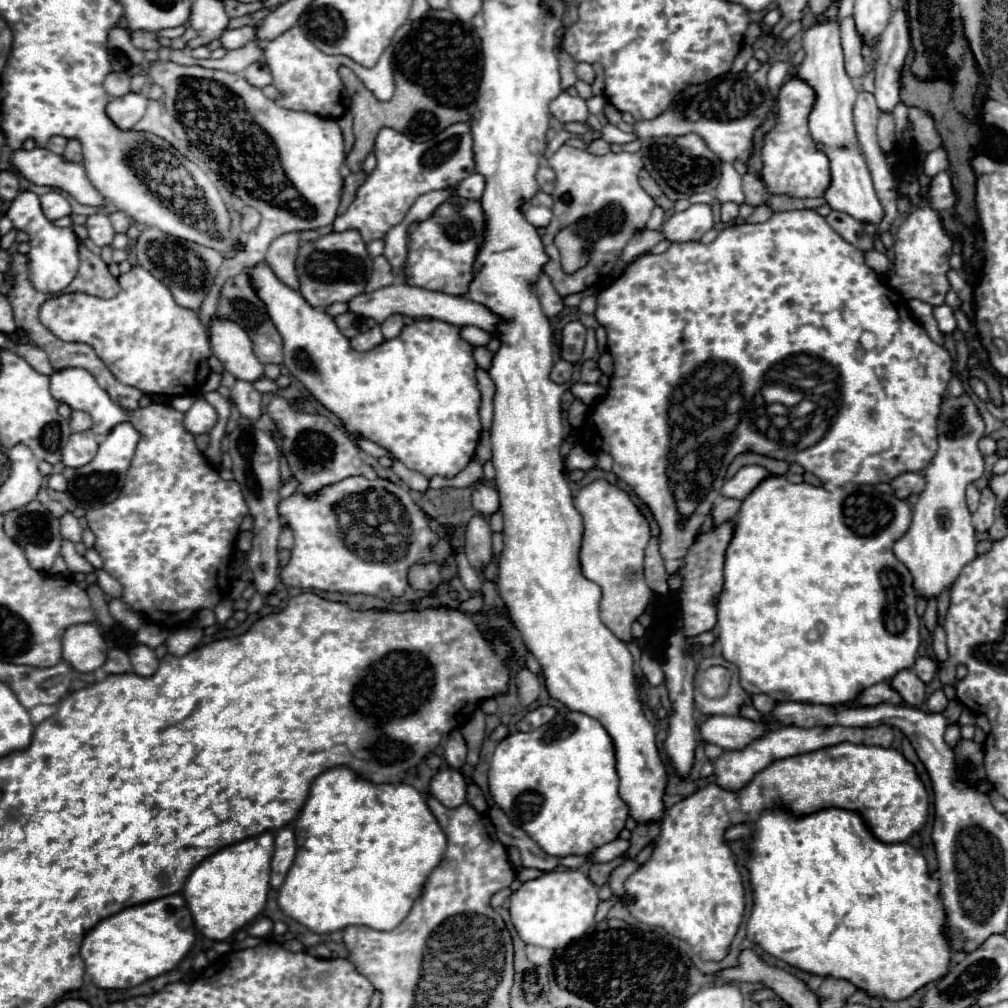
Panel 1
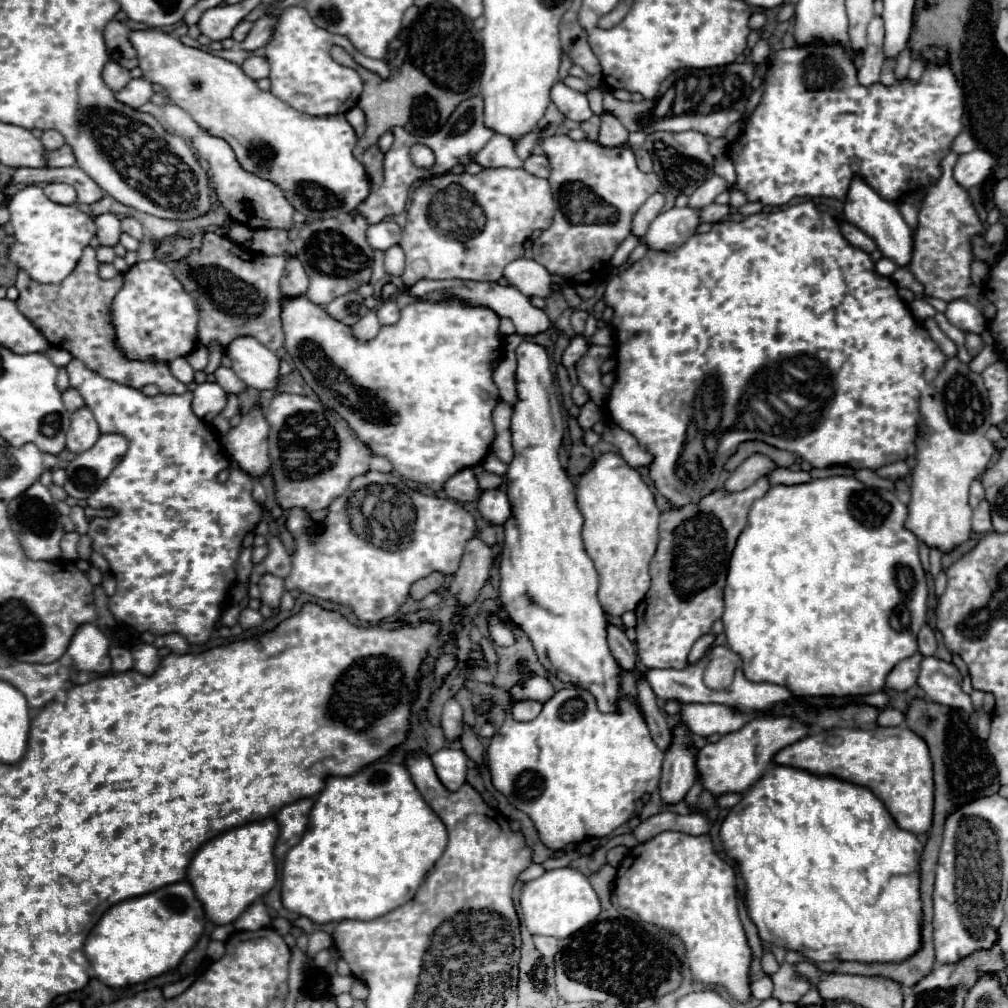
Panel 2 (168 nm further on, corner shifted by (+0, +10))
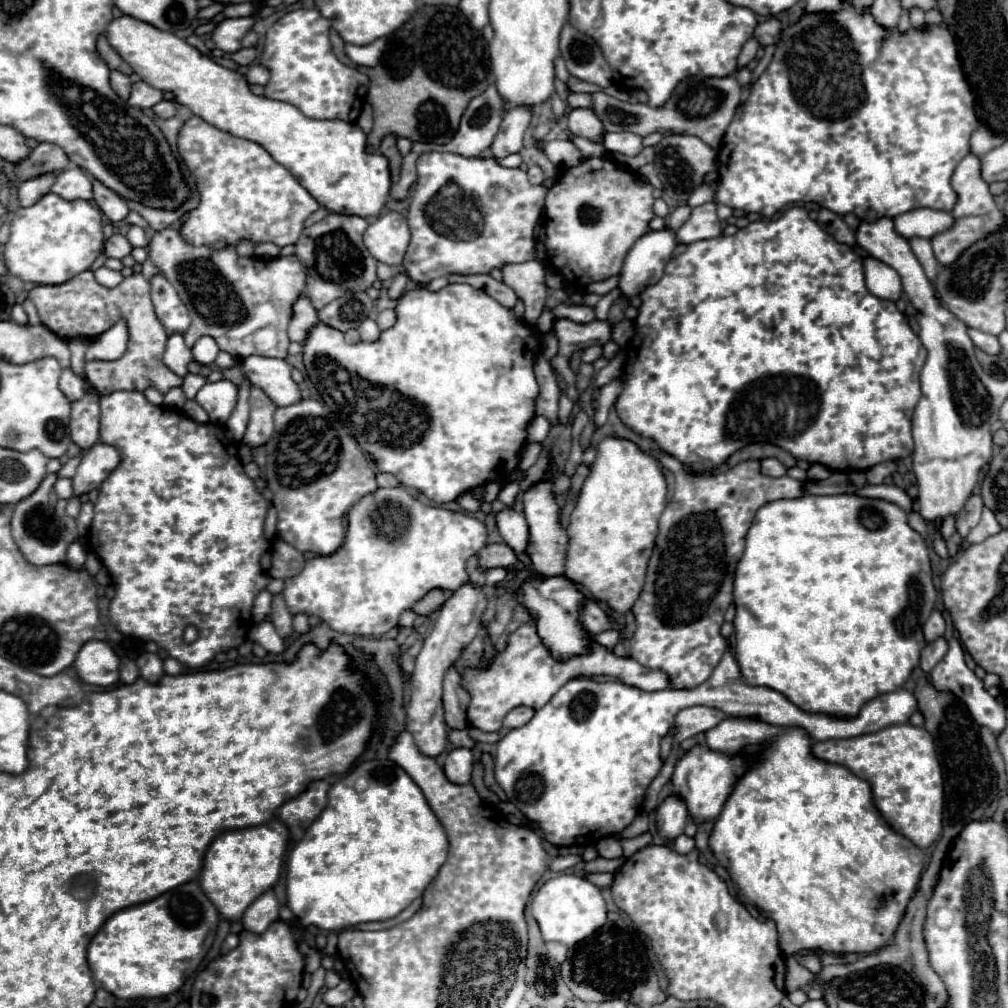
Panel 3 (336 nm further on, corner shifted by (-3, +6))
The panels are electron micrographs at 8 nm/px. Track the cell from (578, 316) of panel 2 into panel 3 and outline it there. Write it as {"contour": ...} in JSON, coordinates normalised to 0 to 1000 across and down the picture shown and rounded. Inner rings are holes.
{"contour":[[[557,302],[557,304],[553,304],[549,308],[549,312],[551,312],[551,315],[564,315],[564,317],[574,319],[574,321],[590,317],[590,310],[584,304],[563,304],[563,302]]]}

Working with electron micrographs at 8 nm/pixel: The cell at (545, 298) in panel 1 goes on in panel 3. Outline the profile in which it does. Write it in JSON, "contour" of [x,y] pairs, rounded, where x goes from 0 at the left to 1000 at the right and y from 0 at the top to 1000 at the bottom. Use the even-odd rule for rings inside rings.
{"contour":[[[533,258],[519,262],[503,262],[499,268],[499,280],[511,288],[515,298],[521,300],[521,321],[529,323],[543,298],[541,266]]]}

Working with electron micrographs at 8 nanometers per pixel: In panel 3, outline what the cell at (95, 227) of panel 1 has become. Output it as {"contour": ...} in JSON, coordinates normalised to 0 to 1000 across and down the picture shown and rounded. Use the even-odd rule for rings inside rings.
{"contour":[[[112,232],[106,240],[104,240],[104,246],[102,246],[104,254],[108,256],[122,256],[130,250],[130,242],[126,240],[126,236],[122,232]]]}

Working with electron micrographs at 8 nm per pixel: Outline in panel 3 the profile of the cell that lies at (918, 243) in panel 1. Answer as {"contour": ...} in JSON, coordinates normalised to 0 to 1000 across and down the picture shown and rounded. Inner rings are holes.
{"contour":[[[959,153],[951,165],[947,167],[945,171],[945,177],[943,177],[943,185],[945,188],[949,190],[949,200],[943,208],[943,214],[945,214],[945,224],[938,230],[932,230],[924,236],[924,244],[926,244],[926,252],[930,256],[930,260],[938,266],[938,264],[943,264],[945,260],[949,260],[949,256],[953,256],[953,252],[965,244],[965,240],[977,236],[977,232],[985,232],[989,230],[989,224],[993,224],[993,220],[997,220],[997,212],[989,206],[987,202],[987,196],[983,194],[979,183],[975,181],[973,173],[971,173],[971,157],[965,155],[965,153]]]}

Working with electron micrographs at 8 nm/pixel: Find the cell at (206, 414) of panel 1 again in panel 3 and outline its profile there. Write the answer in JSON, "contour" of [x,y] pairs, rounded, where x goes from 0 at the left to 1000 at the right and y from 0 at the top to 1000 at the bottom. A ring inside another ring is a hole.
{"contour":[[[227,377],[205,379],[195,389],[193,397],[207,411],[207,419],[223,421],[235,399],[235,383]]]}

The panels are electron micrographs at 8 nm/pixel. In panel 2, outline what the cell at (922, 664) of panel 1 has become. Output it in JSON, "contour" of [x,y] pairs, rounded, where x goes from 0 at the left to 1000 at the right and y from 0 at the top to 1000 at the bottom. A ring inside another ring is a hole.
{"contour":[[[921,619],[911,627],[911,645],[915,651],[925,651],[929,647],[929,631]]]}

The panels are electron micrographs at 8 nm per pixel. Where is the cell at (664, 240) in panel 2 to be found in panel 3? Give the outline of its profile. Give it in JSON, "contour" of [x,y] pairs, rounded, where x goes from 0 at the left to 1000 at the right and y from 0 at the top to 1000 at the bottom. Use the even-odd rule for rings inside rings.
{"contour":[[[664,226],[646,228],[636,234],[622,250],[614,284],[620,294],[632,294],[640,284],[650,282],[658,274],[660,262],[672,244],[672,232]]]}

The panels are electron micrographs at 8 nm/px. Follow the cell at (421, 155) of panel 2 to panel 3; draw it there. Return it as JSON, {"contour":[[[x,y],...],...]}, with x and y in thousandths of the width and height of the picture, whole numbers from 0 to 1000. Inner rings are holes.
{"contour":[[[422,151],[414,157],[414,185],[406,202],[408,240],[400,256],[404,274],[414,284],[424,284],[430,276],[441,272],[485,272],[489,266],[523,260],[531,256],[529,226],[539,214],[543,187],[529,185],[523,171],[499,167],[489,157],[459,157],[445,151]]]}

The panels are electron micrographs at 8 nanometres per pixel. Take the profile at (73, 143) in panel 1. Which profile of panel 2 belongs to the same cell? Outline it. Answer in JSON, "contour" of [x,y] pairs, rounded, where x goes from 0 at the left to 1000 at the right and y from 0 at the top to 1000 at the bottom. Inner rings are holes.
{"contour":[[[63,145],[60,149],[46,153],[46,167],[63,167],[63,165],[73,165],[73,163],[75,163],[75,157],[69,145]]]}

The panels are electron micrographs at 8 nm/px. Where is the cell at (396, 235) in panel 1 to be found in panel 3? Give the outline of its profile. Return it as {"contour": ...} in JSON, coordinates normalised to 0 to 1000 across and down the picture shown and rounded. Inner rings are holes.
{"contour":[[[396,270],[396,272],[390,276],[390,280],[386,282],[386,294],[388,294],[388,296],[396,296],[396,294],[402,290],[402,282],[404,282],[404,272]]]}

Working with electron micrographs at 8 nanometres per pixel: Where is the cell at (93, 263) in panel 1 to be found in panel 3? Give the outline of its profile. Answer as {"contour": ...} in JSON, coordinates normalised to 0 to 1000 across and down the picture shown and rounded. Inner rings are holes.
{"contour":[[[84,268],[63,282],[35,284],[29,290],[29,296],[39,310],[41,321],[45,321],[51,329],[55,329],[61,337],[66,337],[66,339],[72,335],[92,337],[98,331],[112,325],[118,317],[126,319],[128,339],[126,339],[124,351],[110,359],[106,357],[88,359],[86,375],[94,383],[94,387],[98,389],[114,389],[114,387],[142,389],[144,385],[152,383],[158,389],[166,391],[170,385],[182,383],[182,375],[172,371],[162,361],[166,331],[152,310],[152,302],[148,296],[148,278],[140,270],[130,272],[116,286],[104,286],[94,278],[92,268]]]}

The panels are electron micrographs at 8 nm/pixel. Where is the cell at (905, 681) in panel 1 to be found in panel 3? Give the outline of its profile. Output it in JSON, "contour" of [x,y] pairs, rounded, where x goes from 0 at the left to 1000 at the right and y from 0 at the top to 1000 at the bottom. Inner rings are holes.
{"contour":[[[949,635],[941,637],[941,647],[924,665],[922,673],[924,673],[926,681],[930,681],[930,685],[941,685],[943,688],[949,688],[949,692],[953,692],[957,696],[957,700],[961,702],[961,706],[965,708],[965,712],[971,720],[979,720],[981,724],[985,724],[985,728],[991,728],[997,722],[997,700],[993,696],[989,696],[985,690],[981,690],[981,687],[975,685],[975,677],[965,669],[965,665],[959,663],[957,653],[955,653],[955,643],[951,641]]]}

